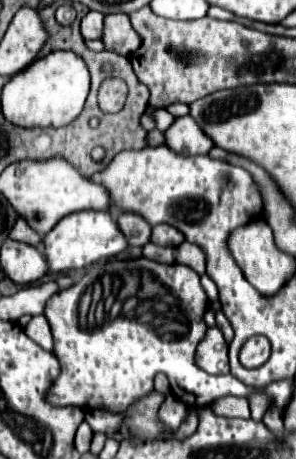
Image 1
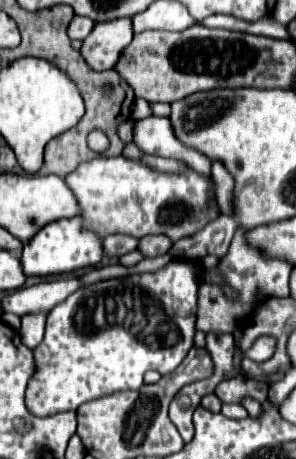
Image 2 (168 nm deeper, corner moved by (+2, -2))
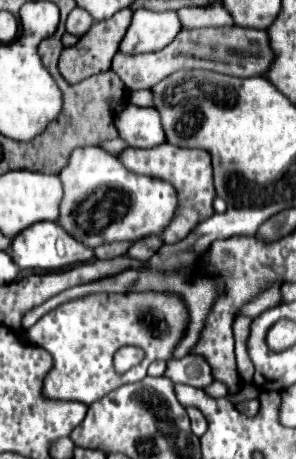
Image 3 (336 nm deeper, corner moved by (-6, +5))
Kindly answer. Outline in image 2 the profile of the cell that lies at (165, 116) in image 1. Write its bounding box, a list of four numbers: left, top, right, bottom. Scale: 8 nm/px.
[132,99,150,119]

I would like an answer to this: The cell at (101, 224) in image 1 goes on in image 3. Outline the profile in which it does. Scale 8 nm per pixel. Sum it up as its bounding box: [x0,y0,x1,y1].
[12,222,94,270]

